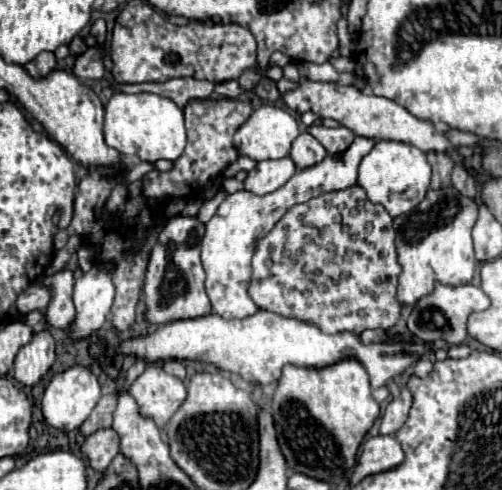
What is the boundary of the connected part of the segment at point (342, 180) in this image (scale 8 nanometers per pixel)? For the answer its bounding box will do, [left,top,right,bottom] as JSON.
[202,137,376,319]

